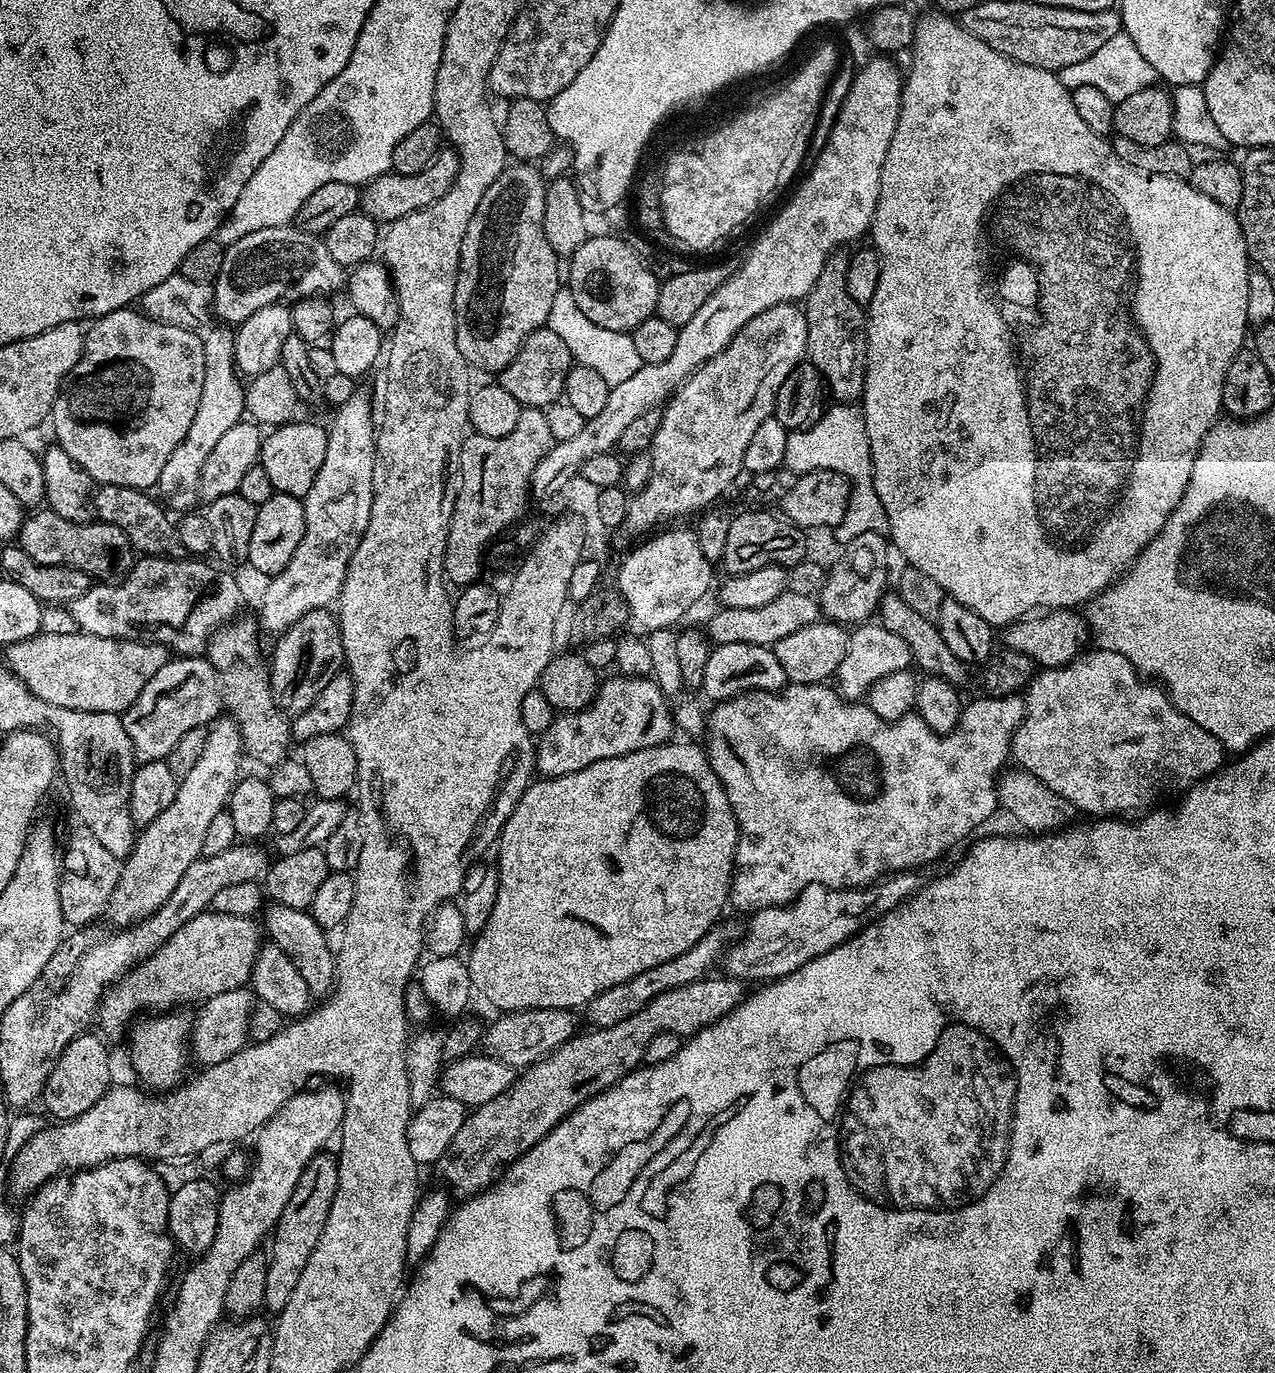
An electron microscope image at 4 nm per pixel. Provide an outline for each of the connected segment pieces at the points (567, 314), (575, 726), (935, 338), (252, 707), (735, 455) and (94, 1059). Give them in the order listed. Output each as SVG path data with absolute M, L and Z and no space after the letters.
M561 286L558 294L554 294L554 306L550 306L546 327L554 330L554 334L558 334L562 342L566 342L566 350L570 350L575 363L590 366L590 370L598 370L598 375L606 378L610 386L626 382L630 374L640 369L638 349L634 346L631 335L627 332L611 332L586 318L568 286Z
M616 674L613 680L608 680L605 684L603 681L599 685L591 706L583 708L581 712L557 715L547 730L539 733L535 771L544 778L574 774L578 770L586 770L586 766L594 762L602 762L602 758L618 758L622 754L667 744L673 739L672 732L674 733L674 712L669 697L665 696L656 681L642 676Z
M921 15L917 19L914 42L910 49L912 61L908 64L908 76L906 72L900 89L898 126L894 126L894 138L890 138L890 150L886 150L886 162L882 162L882 186L878 190L878 206L874 210L870 229L871 247L875 248L880 256L880 273L874 298L870 298L866 305L868 341L862 411L866 422L866 438L870 442L872 485L878 499L882 501L882 510L886 510L887 535L895 551L897 548L908 559L907 563L911 567L922 570L922 574L929 578L934 578L934 582L938 582L938 586L942 586L944 593L951 599L962 602L962 606L970 606L970 610L974 610L978 618L986 618L986 622L993 626L1007 626L1033 615L1037 610L1076 610L1087 605L1099 592L1105 592L1115 580L1120 579L1140 557L1142 550L1146 550L1148 543L1160 533L1162 526L1166 526L1166 518L1170 518L1190 482L1194 458L1206 434L1221 419L1224 406L1222 386L1226 382L1226 370L1230 370L1230 362L1234 362L1236 355L1245 347L1246 337L1250 332L1246 314L1250 261L1240 218L1233 209L1214 202L1214 198L1206 198L1206 194L1199 192L1188 180L1169 176L1147 176L1144 172L1126 166L1120 161L1118 154L1114 154L1111 143L1105 137L1094 134L1094 130L1090 130L1090 126L1082 122L1078 110L1074 110L1070 89L1062 86L1057 73L1048 72L1038 66L1019 64L1017 60L1003 56L1001 52L982 42L982 38L970 34L970 30L966 30L964 25L951 15L935 15Z
M247 614L227 623L208 640L206 658L220 675L222 704L227 715L240 727L243 751L252 760L265 764L268 770L289 759L288 747L294 744L289 717L276 706L272 697L270 668L266 656L260 653L262 629Z
M799 303L779 304L770 306L770 310L762 310L758 318L750 318L750 322L746 322L746 326L742 326L740 333L728 343L726 350L693 372L663 405L661 424L650 447L652 477L643 489L629 499L628 513L624 519L626 528L634 535L643 537L669 522L679 521L676 520L679 516L688 516L691 512L696 514L715 505L712 503L742 476L746 446L751 436L758 431L758 426L762 426L762 422L775 413L778 386L786 382L796 365L805 359L807 351L808 327L803 307Z
M88 1035L75 1036L68 1043L46 1078L42 1104L48 1107L49 1114L57 1121L73 1120L78 1118L78 1114L86 1114L86 1110L90 1110L90 1106L94 1106L94 1102L98 1102L113 1083L112 1060L108 1057L107 1046L103 1044L105 1041L99 1035Z

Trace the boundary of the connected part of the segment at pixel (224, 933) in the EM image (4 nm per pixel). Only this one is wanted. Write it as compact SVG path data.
M215 910L198 913L182 926L182 930L158 946L154 954L111 985L98 1006L99 1031L105 1037L120 1036L140 1010L164 1012L182 1006L184 1002L203 1002L214 998L214 994L245 987L251 981L261 947L262 928L253 917L222 914Z

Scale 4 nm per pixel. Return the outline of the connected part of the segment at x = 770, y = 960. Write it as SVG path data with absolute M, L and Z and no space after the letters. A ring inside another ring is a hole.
M912 870L893 872L875 884L858 888L828 888L824 884L811 884L790 904L783 904L780 908L760 908L747 917L748 929L744 937L742 932L724 953L723 971L733 980L745 982L781 980L786 974L806 966L806 962L814 957L834 950L834 946L842 946L842 942L859 934L867 924L873 924L902 901L910 899L918 887L916 875Z

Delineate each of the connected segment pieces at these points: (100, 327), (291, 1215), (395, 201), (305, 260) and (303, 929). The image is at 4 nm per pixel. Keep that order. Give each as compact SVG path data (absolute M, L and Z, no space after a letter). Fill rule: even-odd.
M132 306L97 316L87 329L82 358L64 380L50 413L55 443L97 485L155 489L162 466L198 414L204 379L206 354L199 331L170 326Z
M321 1150L317 1156L310 1158L306 1170L302 1170L302 1178L298 1178L298 1186L294 1186L294 1194L290 1194L290 1202L286 1202L286 1210L278 1218L276 1227L270 1233L272 1249L267 1249L268 1269L266 1270L266 1294L264 1308L279 1314L286 1302L290 1302L290 1294L294 1294L294 1286L298 1286L298 1278L302 1278L302 1270L306 1270L306 1262L310 1262L310 1254L314 1254L314 1246L318 1246L318 1238L322 1238L322 1230L326 1226L326 1217L330 1214L330 1206L334 1206L334 1194L338 1194L339 1159L328 1150Z
M451 146L441 147L440 152L418 174L398 174L397 172L384 172L378 178L369 180L363 185L360 194L359 211L366 213L370 218L378 222L391 222L398 218L406 218L406 214L414 214L442 198L450 186L458 178L460 169L460 156Z
M283 224L282 226L270 226L266 230L254 230L254 234L246 234L246 238L238 238L238 242L227 245L224 249L224 257L222 258L222 270L218 274L218 278L212 284L212 311L217 321L223 322L228 326L239 326L242 322L246 322L246 318L250 318L250 314L254 314L254 310L262 310L262 306L270 306L271 304L279 304L281 302L295 302L301 300L303 296L318 296L321 298L331 297L331 292L336 292L345 287L346 272L340 267L338 262L334 262L334 257L330 255L330 250L326 250L323 239L309 232L303 232L301 228L292 224Z
M272 902L263 909L263 916L262 928L267 939L279 946L286 954L286 958L290 958L290 962L294 962L298 974L302 974L302 982L306 982L313 997L327 997L336 983L336 958L333 945L332 948L328 945L329 933L322 926L318 926L311 911L303 908L282 906Z

